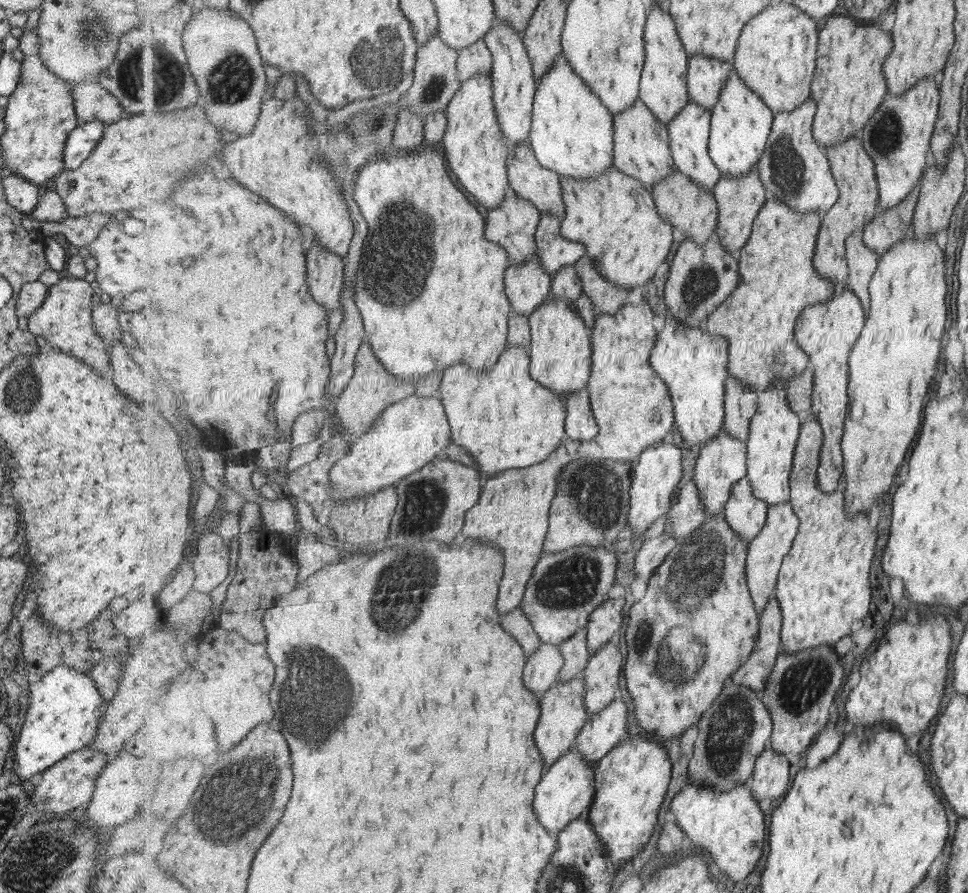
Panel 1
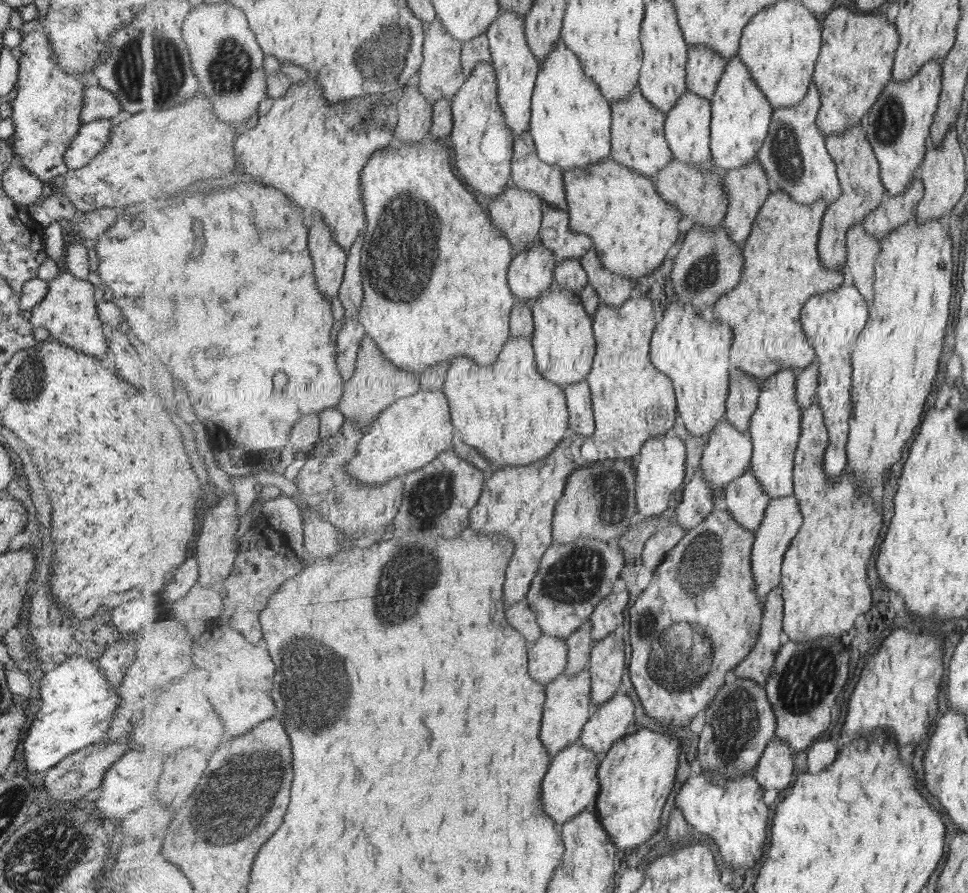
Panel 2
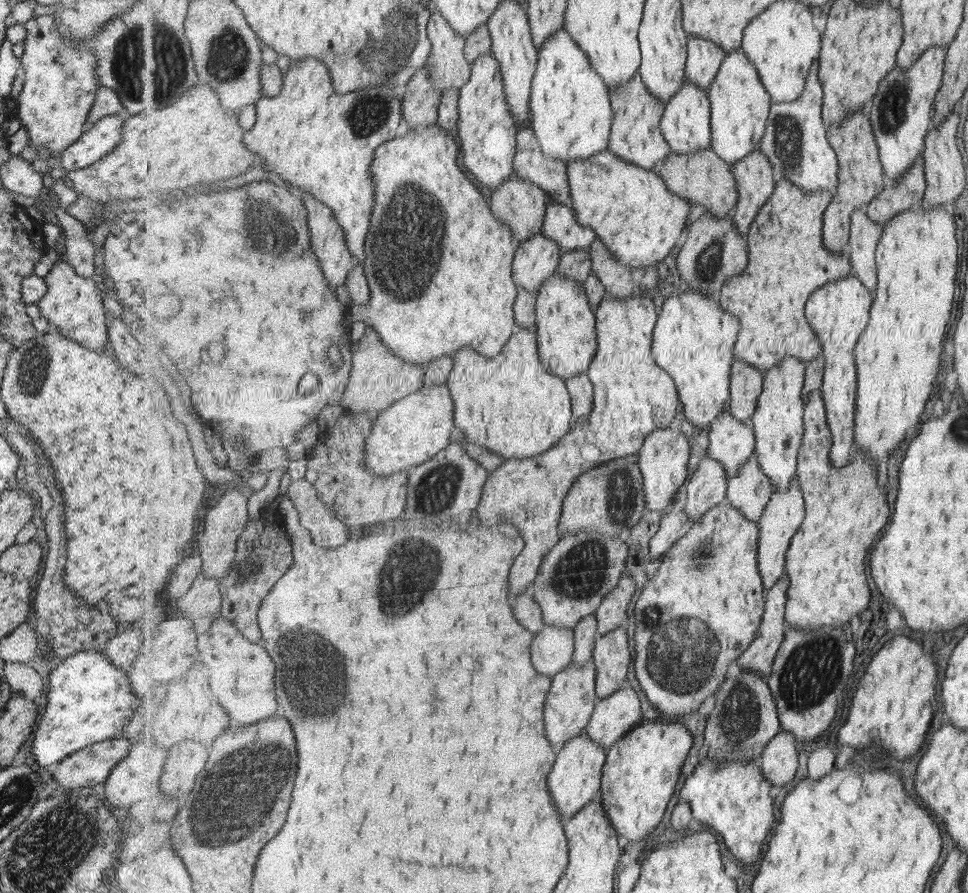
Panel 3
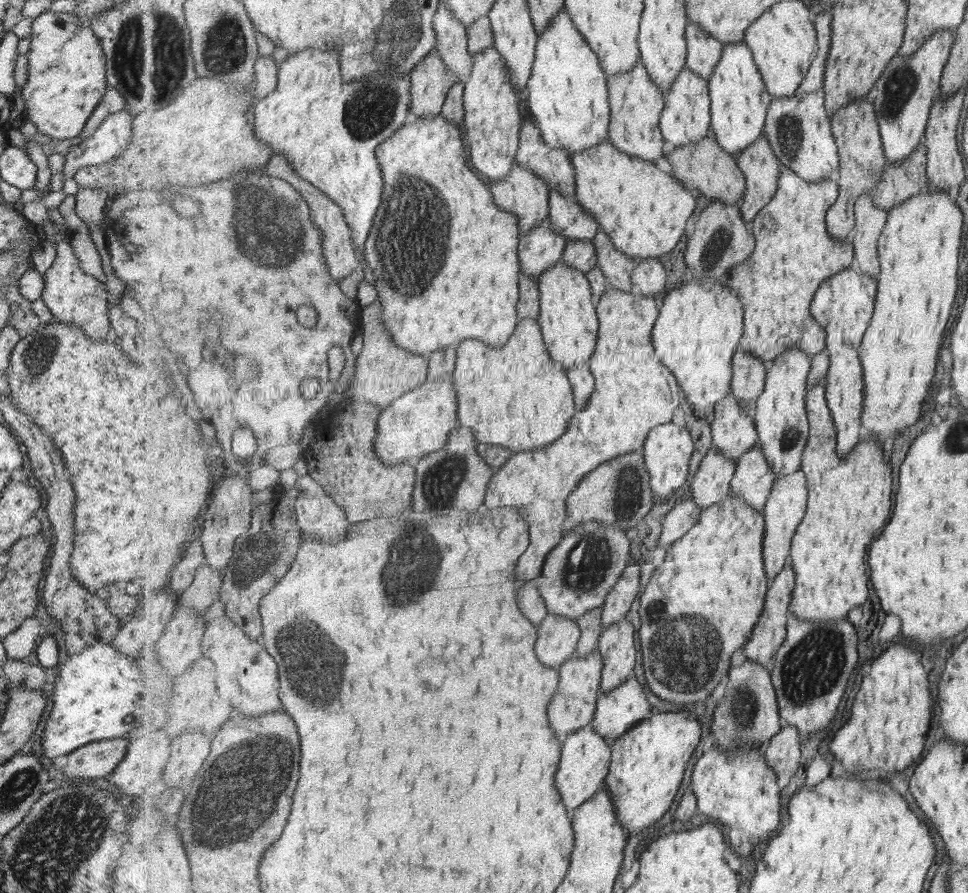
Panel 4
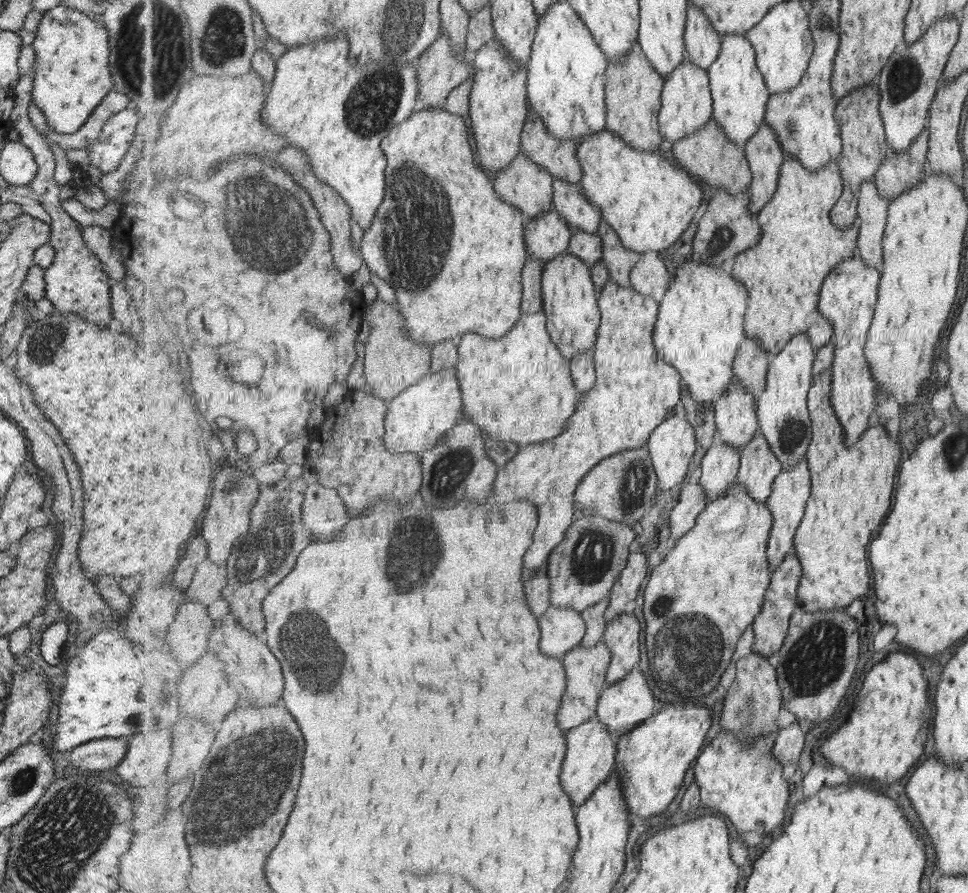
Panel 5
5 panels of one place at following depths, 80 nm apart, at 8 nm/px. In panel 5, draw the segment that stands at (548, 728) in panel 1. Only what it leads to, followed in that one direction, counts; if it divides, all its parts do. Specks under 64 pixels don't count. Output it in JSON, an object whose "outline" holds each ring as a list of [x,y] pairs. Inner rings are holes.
{"outline":[[[599,641],[595,646],[589,645],[587,648],[581,642],[572,651],[569,651],[563,661],[566,666],[567,688],[564,694],[562,707],[558,710],[560,727],[569,732],[572,728],[585,724],[598,716],[599,701],[602,693],[607,689],[607,671],[614,656],[607,643]]]}

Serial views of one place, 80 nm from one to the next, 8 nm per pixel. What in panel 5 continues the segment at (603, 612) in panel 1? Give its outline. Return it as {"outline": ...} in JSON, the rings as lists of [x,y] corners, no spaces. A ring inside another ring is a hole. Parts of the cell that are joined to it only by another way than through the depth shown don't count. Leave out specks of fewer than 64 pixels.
{"outline":[[[640,552],[631,553],[628,565],[623,569],[622,575],[609,594],[611,600],[606,614],[608,623],[624,613],[627,602],[639,596],[639,590],[647,578],[648,571],[647,556]]]}

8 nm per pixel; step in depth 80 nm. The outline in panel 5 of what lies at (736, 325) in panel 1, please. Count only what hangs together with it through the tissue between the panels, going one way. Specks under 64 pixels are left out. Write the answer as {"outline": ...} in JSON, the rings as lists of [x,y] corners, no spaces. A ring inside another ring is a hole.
{"outline":[[[793,155],[782,164],[781,178],[774,197],[757,214],[763,234],[759,244],[742,252],[733,262],[733,274],[741,279],[750,294],[750,306],[746,314],[747,337],[759,339],[767,354],[775,356],[786,348],[794,335],[807,333],[815,350],[819,351],[830,343],[836,328],[820,311],[819,301],[825,279],[842,263],[843,259],[858,254],[859,221],[846,229],[839,228],[833,221],[831,211],[839,202],[844,191],[844,178],[839,160],[826,164],[818,171],[810,171]]]}

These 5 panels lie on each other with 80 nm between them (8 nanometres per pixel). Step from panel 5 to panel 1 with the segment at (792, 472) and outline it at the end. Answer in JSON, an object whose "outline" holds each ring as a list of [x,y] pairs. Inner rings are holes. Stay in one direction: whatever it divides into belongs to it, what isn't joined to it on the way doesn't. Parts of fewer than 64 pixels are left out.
{"outline":[[[790,502],[773,505],[769,508],[767,522],[762,531],[750,542],[746,566],[747,578],[760,618],[765,612],[767,604],[776,596],[782,564],[798,535],[800,524],[802,524],[802,520]]]}

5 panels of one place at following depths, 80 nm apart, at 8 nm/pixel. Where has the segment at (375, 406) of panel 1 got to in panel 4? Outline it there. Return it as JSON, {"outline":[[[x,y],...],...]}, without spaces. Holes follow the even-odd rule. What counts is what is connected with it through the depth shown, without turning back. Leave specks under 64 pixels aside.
{"outline":[[[375,301],[362,308],[360,326],[363,348],[357,356],[353,385],[344,393],[342,399],[347,397],[356,403],[373,403],[383,411],[406,392],[427,382],[430,358],[417,356],[413,352],[407,352],[405,348],[399,348],[399,344],[395,344],[395,339],[384,323],[382,310],[381,301]]]}

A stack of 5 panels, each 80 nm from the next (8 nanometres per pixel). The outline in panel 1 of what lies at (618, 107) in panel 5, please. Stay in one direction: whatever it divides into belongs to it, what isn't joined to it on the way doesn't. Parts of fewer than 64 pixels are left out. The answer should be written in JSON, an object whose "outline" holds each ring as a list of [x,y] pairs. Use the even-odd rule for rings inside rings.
{"outline":[[[639,100],[631,108],[614,116],[614,166],[635,177],[649,189],[677,171],[670,148],[670,135],[666,125],[647,105]]]}

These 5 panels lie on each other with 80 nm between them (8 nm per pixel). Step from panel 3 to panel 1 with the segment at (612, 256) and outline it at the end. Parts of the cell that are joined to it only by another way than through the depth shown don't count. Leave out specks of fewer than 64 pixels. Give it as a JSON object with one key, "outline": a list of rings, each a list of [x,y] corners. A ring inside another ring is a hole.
{"outline":[[[587,254],[575,265],[583,281],[584,292],[595,303],[597,313],[614,315],[625,304],[629,289],[603,276],[596,262]]]}

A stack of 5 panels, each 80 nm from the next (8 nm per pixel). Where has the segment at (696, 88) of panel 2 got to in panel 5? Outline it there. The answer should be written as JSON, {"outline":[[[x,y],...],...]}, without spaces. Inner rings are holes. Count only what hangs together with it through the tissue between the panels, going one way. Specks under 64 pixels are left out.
{"outline":[[[689,4],[685,37],[688,58],[708,70],[718,59],[724,37],[707,14],[695,4]]]}

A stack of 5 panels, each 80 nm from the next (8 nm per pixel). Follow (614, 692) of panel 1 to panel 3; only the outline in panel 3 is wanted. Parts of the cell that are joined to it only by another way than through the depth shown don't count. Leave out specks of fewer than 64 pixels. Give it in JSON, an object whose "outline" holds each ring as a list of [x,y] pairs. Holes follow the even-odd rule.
{"outline":[[[617,627],[601,636],[596,643],[593,660],[598,666],[599,700],[613,695],[625,686],[633,662],[627,630]]]}

